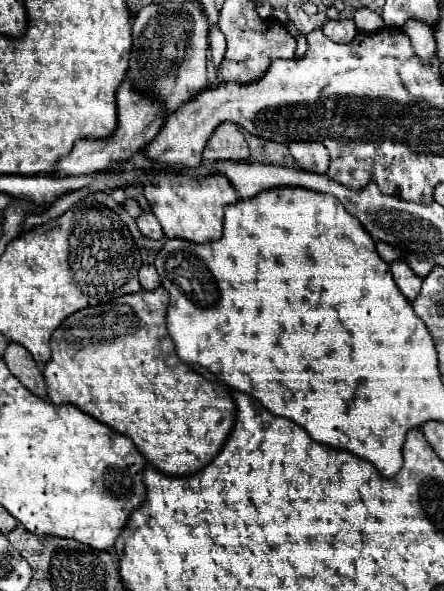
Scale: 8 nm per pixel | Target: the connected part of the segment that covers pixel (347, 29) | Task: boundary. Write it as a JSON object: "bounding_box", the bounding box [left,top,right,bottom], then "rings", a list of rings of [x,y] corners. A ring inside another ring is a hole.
{"bounding_box":[324,20,356,44],"rings":[[[328,20],[324,24],[324,34],[338,44],[350,44],[356,36],[356,26],[352,20]]]}

